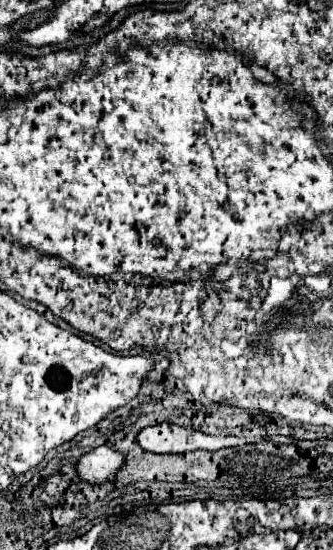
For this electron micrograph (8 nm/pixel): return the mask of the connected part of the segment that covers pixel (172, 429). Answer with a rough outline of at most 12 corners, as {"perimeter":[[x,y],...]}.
{"perimeter":[[156,424],[138,434],[154,454],[220,450],[244,438],[210,436],[178,424]]}

